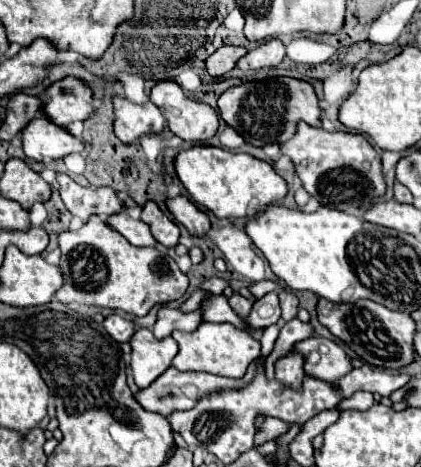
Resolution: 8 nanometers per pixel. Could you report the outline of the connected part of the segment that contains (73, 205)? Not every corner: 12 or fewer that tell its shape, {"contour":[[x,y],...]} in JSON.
{"contour":[[57,173],[65,207],[83,223],[123,209],[111,187],[81,187]]}

